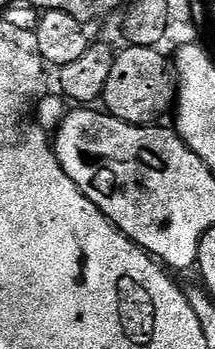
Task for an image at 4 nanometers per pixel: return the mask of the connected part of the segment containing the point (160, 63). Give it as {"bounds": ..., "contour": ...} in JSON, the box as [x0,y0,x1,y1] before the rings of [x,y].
{"bounds":[102,45,174,125],"contour":[[[128,45],[112,58],[102,105],[112,116],[131,125],[151,125],[164,108],[174,101],[174,77],[159,48]]]}

